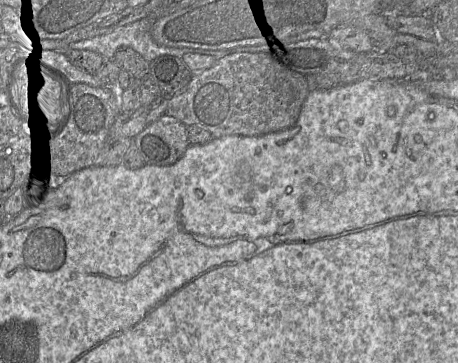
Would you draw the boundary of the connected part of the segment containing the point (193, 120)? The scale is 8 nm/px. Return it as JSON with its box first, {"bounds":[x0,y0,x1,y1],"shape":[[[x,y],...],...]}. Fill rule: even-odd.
{"bounds":[147,54,310,138],"shape":[[[239,54],[223,56],[209,69],[193,74],[184,91],[163,98],[148,109],[147,125],[162,117],[171,117],[184,125],[203,128],[212,138],[261,136],[293,126],[310,91],[307,79],[275,68],[264,56]]]}

